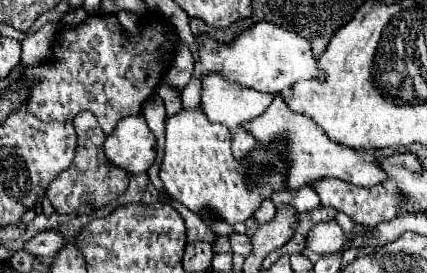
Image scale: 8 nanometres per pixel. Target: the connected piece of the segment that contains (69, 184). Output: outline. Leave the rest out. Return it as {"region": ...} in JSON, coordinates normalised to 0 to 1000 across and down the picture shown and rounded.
{"region":[[[194,410],[171,447],[185,498],[176,593],[166,593],[166,608],[119,667],[119,681],[110,689],[110,718],[138,784],[213,784],[232,762],[246,762],[260,733],[279,725],[297,696],[302,637],[251,586],[241,557],[246,491],[241,476],[232,476],[232,447],[222,440],[222,425]]]}

